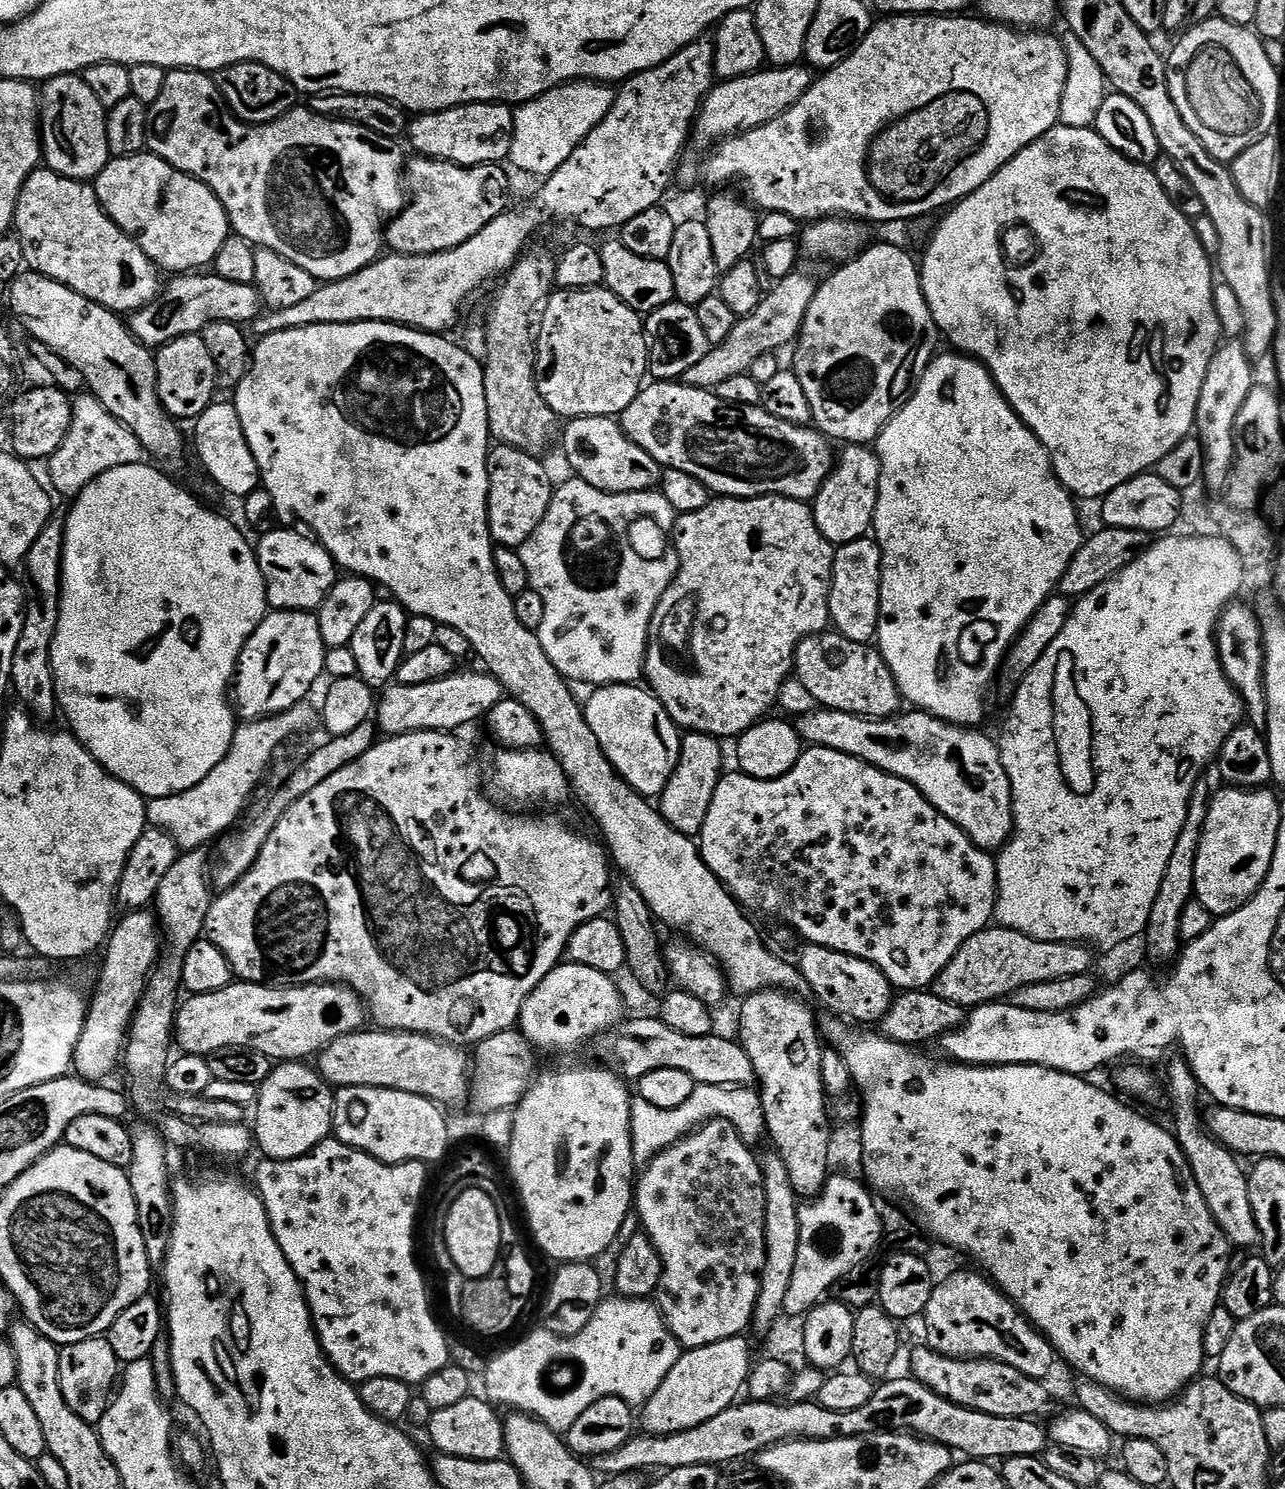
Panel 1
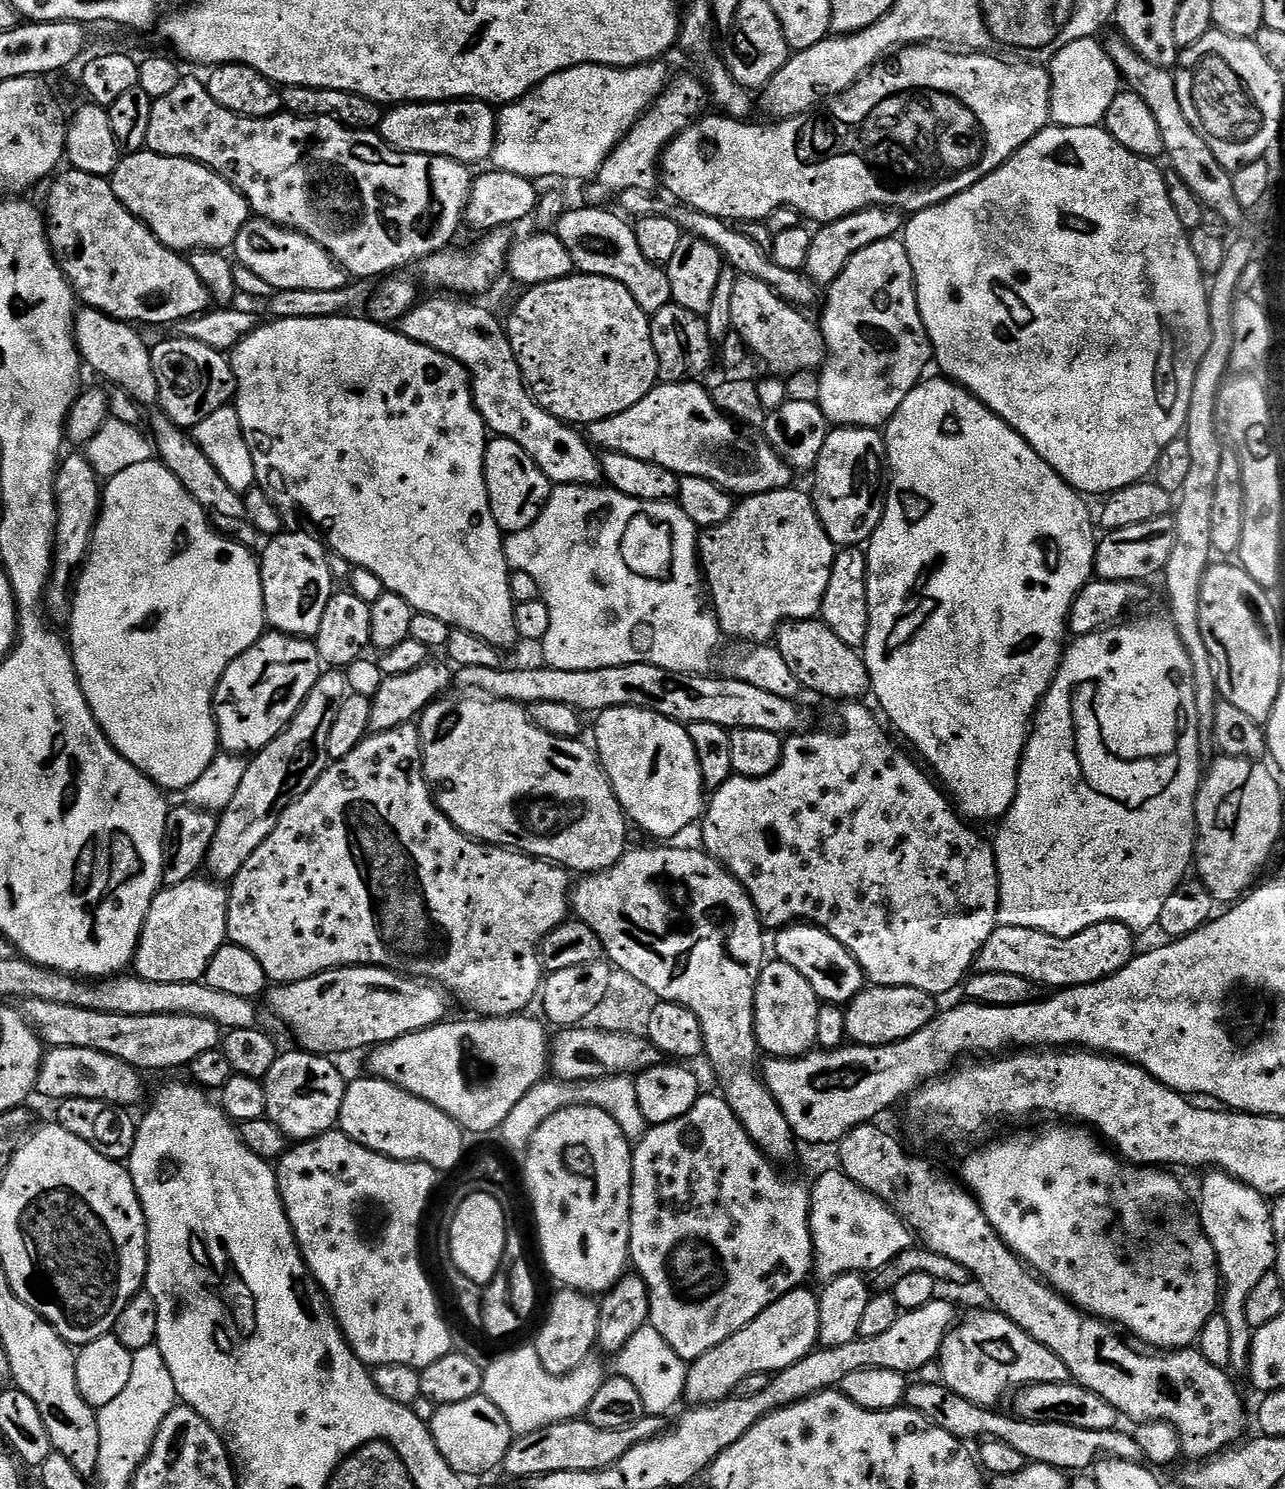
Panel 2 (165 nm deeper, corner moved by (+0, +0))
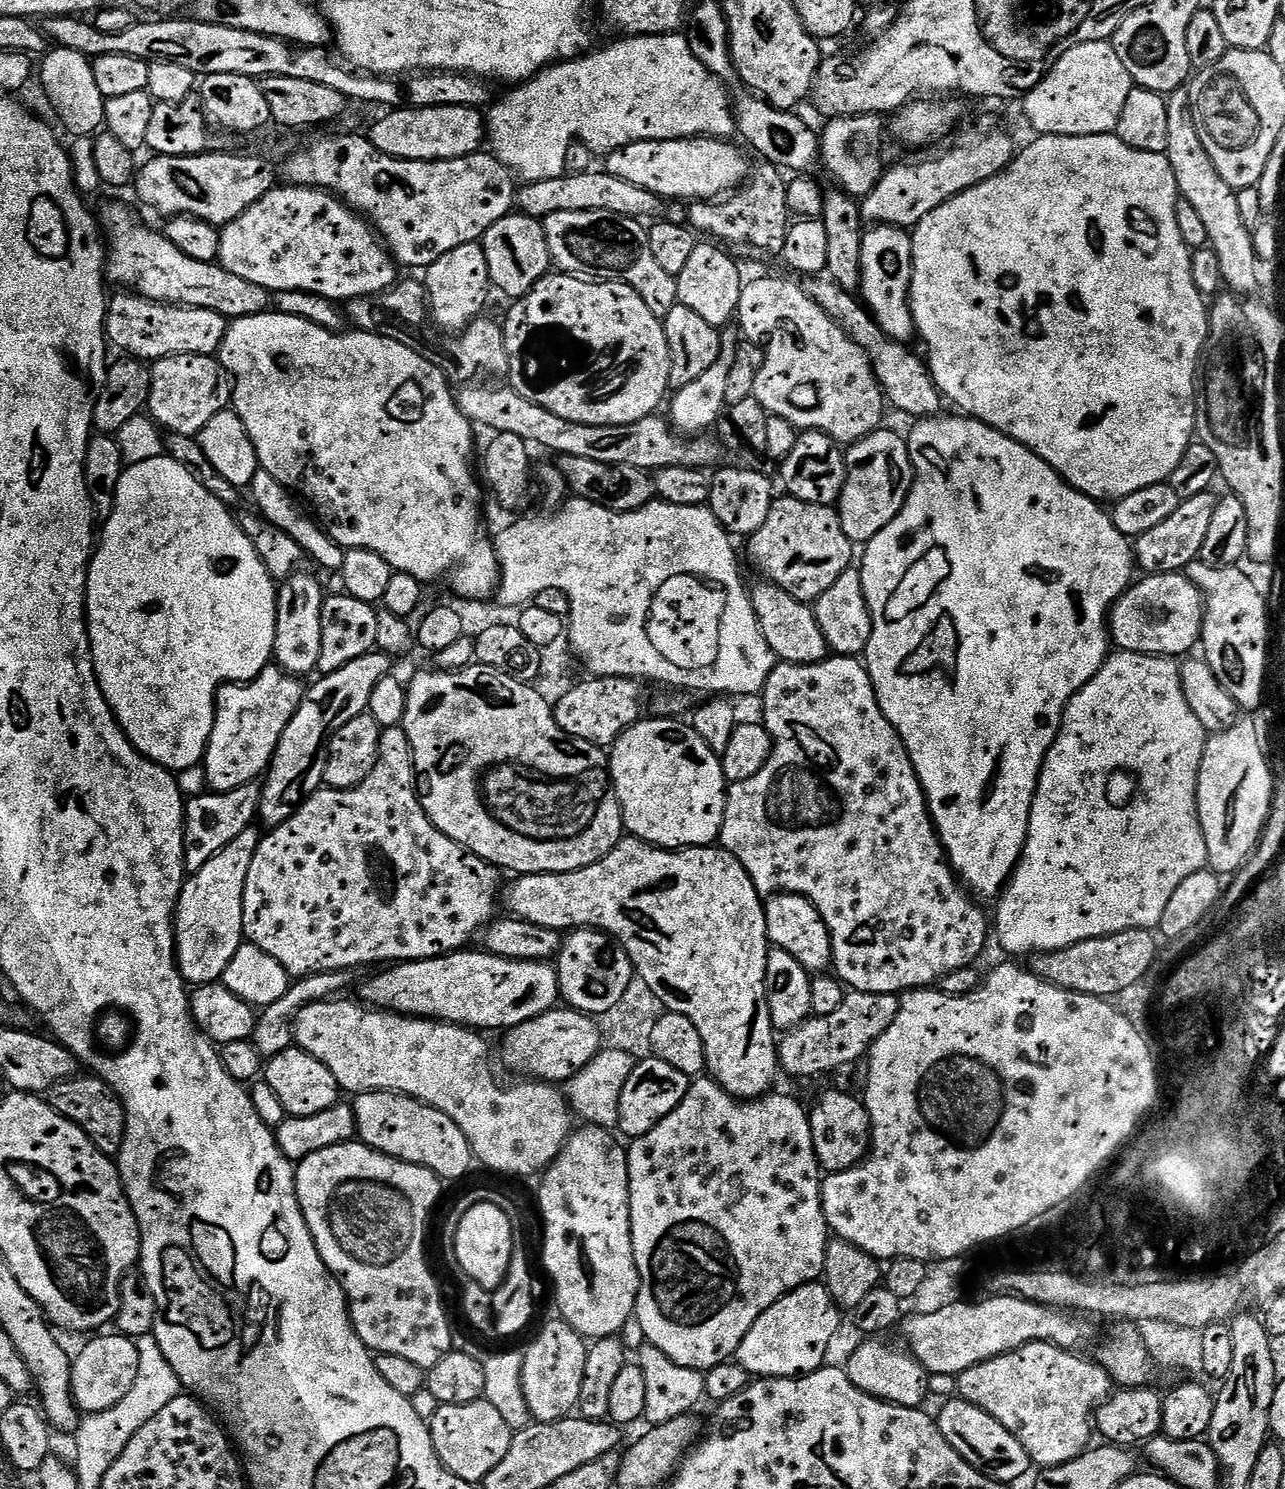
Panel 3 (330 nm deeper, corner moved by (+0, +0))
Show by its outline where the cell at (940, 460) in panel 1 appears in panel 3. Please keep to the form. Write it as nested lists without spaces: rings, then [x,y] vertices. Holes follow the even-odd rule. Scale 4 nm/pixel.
[[[941,414],[939,416],[917,419],[913,423],[916,425],[909,432],[906,432],[908,453],[910,454],[910,462],[912,463],[912,488],[908,491],[906,502],[902,506],[900,513],[894,518],[894,522],[890,522],[890,526],[886,526],[882,530],[878,530],[878,534],[874,534],[871,542],[863,545],[864,561],[859,561],[858,567],[864,593],[866,594],[868,609],[872,615],[872,633],[870,634],[870,642],[864,647],[862,663],[870,674],[870,682],[874,686],[874,694],[878,698],[878,706],[882,710],[882,714],[886,714],[890,726],[894,726],[894,730],[900,735],[902,742],[906,746],[906,750],[910,754],[910,762],[918,774],[921,786],[924,787],[924,799],[928,802],[928,813],[932,815],[932,822],[936,825],[936,833],[940,835],[940,843],[944,846],[948,863],[952,865],[952,871],[956,873],[957,877],[977,897],[985,896],[989,902],[992,902],[999,897],[1002,889],[1012,879],[1012,872],[1016,868],[1016,863],[1020,861],[1020,855],[1028,837],[1030,806],[1036,797],[1038,778],[1040,777],[1042,766],[1046,762],[1046,754],[1050,750],[1050,746],[1054,746],[1054,742],[1060,733],[1060,723],[1064,721],[1064,707],[1070,702],[1070,698],[1074,698],[1074,694],[1078,694],[1078,690],[1082,690],[1082,686],[1086,686],[1086,682],[1090,682],[1094,678],[1094,674],[1098,674],[1098,670],[1110,655],[1110,637],[1108,634],[1107,618],[1109,612],[1112,611],[1112,605],[1115,604],[1116,599],[1128,589],[1129,584],[1133,583],[1134,548],[1130,543],[1129,537],[1123,536],[1119,532],[1114,526],[1111,515],[1107,511],[1103,512],[1100,509],[1103,507],[1097,501],[1091,500],[1089,496],[1083,496],[1077,488],[1071,488],[1045,460],[1038,458],[1038,454],[1034,454],[1029,448],[1022,446],[1017,440],[1010,438],[1006,434],[1002,434],[997,428],[992,428],[989,424],[983,424],[980,420],[973,420],[967,414],[955,415],[947,416],[947,414]]]

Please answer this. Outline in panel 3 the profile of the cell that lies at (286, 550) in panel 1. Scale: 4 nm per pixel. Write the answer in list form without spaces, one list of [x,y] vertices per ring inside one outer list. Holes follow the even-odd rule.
[[[297,570],[279,585],[276,594],[276,633],[274,634],[275,663],[297,678],[318,669],[318,654],[322,654],[322,606],[326,592],[305,570]]]

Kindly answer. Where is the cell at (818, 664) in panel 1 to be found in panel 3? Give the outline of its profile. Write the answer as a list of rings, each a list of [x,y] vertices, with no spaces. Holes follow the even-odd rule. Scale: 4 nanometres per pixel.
[[[771,582],[751,585],[752,609],[758,618],[762,638],[776,655],[777,661],[786,664],[817,664],[828,659],[830,649],[816,621],[815,611],[807,603],[794,598],[786,590]]]

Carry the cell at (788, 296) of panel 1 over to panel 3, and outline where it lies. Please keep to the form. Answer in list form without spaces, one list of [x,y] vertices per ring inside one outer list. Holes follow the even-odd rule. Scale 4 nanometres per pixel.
[[[984,120],[966,136],[957,135],[956,144],[949,143],[945,152],[933,151],[924,154],[921,160],[908,160],[887,169],[874,190],[859,201],[860,218],[865,225],[885,224],[891,228],[911,230],[916,227],[930,210],[938,210],[950,198],[994,178],[994,174],[1006,167],[1015,158],[1018,144],[1012,141],[1008,132],[1003,132],[996,124]]]

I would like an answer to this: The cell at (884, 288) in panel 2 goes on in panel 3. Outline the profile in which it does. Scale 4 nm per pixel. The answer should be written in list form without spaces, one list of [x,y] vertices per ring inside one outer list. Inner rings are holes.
[[[885,224],[867,229],[862,238],[862,270],[860,271],[863,303],[882,330],[897,342],[908,342],[917,335],[912,317],[912,237],[905,229]]]

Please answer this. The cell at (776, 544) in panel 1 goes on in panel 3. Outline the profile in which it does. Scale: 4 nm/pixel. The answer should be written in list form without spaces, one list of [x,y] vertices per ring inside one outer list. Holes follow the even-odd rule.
[[[787,494],[781,497],[773,499],[762,530],[747,537],[748,556],[765,581],[777,584],[801,602],[815,602],[842,578],[847,568],[853,567],[854,545],[842,531],[835,507],[802,502]]]

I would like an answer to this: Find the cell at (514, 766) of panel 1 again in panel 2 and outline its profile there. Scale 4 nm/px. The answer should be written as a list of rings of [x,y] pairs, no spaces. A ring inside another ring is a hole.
[[[464,694],[461,700],[441,698],[435,704],[424,709],[418,717],[420,729],[420,751],[424,762],[424,777],[428,779],[428,787],[432,789],[432,798],[440,807],[440,813],[460,832],[465,832],[473,840],[481,844],[495,844],[498,848],[510,848],[513,852],[522,852],[525,856],[535,856],[538,860],[549,860],[552,864],[559,864],[565,870],[585,868],[585,873],[605,872],[614,866],[629,851],[628,828],[630,821],[624,807],[618,802],[612,784],[604,769],[600,767],[600,757],[591,747],[583,744],[583,739],[567,740],[558,738],[554,734],[546,734],[537,724],[532,722],[529,709],[522,704],[515,704],[509,700],[493,700],[481,698],[476,694]]]

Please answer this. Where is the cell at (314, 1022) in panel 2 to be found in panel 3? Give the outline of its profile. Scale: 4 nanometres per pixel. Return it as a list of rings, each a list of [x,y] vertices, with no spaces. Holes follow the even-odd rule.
[[[457,950],[442,956],[400,962],[385,967],[373,980],[368,980],[360,988],[359,999],[373,1008],[383,1008],[400,1012],[403,1016],[420,1016],[424,1020],[444,1020],[448,1024],[460,1024],[464,1028],[488,1030],[484,1028],[516,1028],[530,1018],[538,1018],[543,1012],[557,1007],[561,999],[560,982],[555,967],[543,960],[507,960],[501,956],[491,956],[477,950]]]

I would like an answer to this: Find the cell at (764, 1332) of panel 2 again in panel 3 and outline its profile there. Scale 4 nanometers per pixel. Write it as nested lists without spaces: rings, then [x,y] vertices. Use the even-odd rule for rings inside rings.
[[[813,1282],[798,1290],[787,1292],[770,1310],[766,1310],[754,1322],[754,1326],[742,1338],[734,1360],[747,1370],[752,1378],[795,1378],[808,1376],[825,1367],[832,1339],[840,1328],[842,1309],[828,1290],[827,1284]]]

